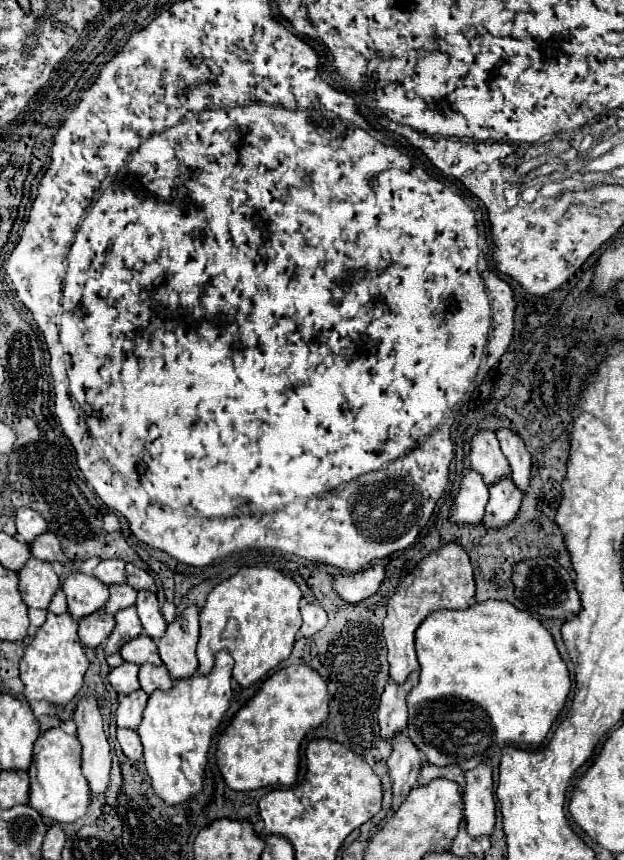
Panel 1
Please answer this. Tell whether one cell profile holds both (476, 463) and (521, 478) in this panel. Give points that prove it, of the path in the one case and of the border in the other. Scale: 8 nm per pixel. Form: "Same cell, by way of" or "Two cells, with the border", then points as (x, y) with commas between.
Two cells, with the border (495, 431), (501, 449), (503, 450), (503, 455), (507, 458), (507, 461), (510, 465), (510, 478)

